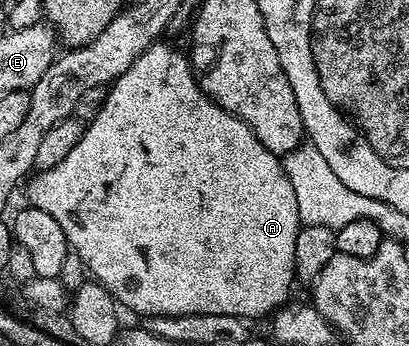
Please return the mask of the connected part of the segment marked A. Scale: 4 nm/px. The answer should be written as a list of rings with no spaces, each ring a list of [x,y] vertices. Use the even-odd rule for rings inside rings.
[[[155,42],[152,47],[144,50],[142,54],[134,62],[132,66],[124,74],[120,74],[115,78],[113,83],[105,89],[102,97],[102,104],[98,108],[94,116],[82,129],[82,137],[80,142],[76,142],[76,146],[72,146],[72,150],[68,150],[68,154],[60,162],[56,162],[56,166],[51,168],[43,168],[37,174],[29,177],[30,185],[26,188],[26,196],[29,207],[45,210],[48,214],[52,214],[52,218],[56,218],[56,222],[60,222],[60,230],[64,230],[66,241],[70,243],[70,247],[76,254],[80,254],[80,258],[86,264],[87,273],[99,284],[114,296],[119,305],[123,309],[126,308],[130,312],[139,312],[139,317],[147,316],[179,316],[180,314],[232,314],[233,316],[241,316],[243,318],[251,318],[250,316],[269,317],[275,310],[283,307],[291,299],[290,287],[296,284],[294,275],[294,259],[296,258],[296,234],[300,227],[298,219],[298,211],[296,210],[296,194],[292,194],[292,182],[288,182],[288,174],[284,170],[281,159],[274,153],[266,149],[260,142],[260,138],[256,138],[256,134],[245,124],[240,118],[236,118],[228,110],[224,110],[214,100],[210,100],[198,89],[198,83],[194,80],[194,74],[190,67],[190,62],[185,51],[177,52],[170,44],[162,44],[163,42]]]

